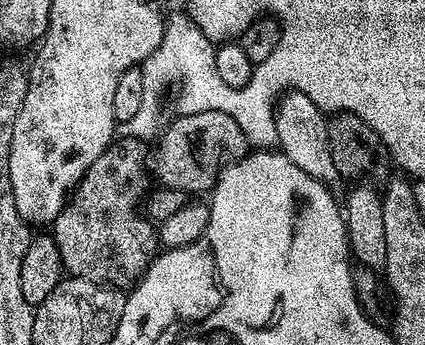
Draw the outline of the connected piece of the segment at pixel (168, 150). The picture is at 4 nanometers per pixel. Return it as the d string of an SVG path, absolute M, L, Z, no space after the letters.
M222 111L186 113L177 118L177 121L163 126L155 142L156 150L153 153L151 150L151 176L153 173L160 180L157 182L166 189L177 189L189 195L207 194L216 184L216 174L221 168L249 152L248 136L244 134L244 128L234 123L230 115L222 115Z

